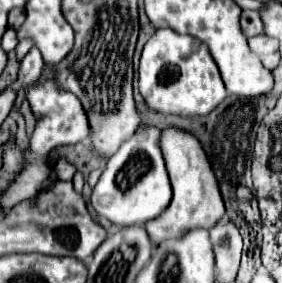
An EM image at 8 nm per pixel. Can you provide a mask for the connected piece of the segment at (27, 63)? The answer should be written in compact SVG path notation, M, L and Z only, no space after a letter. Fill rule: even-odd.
M32 48L32 50L22 58L20 74L22 74L26 80L34 80L34 78L38 78L42 66L44 66L44 60L42 60L40 52L38 52L36 48Z

